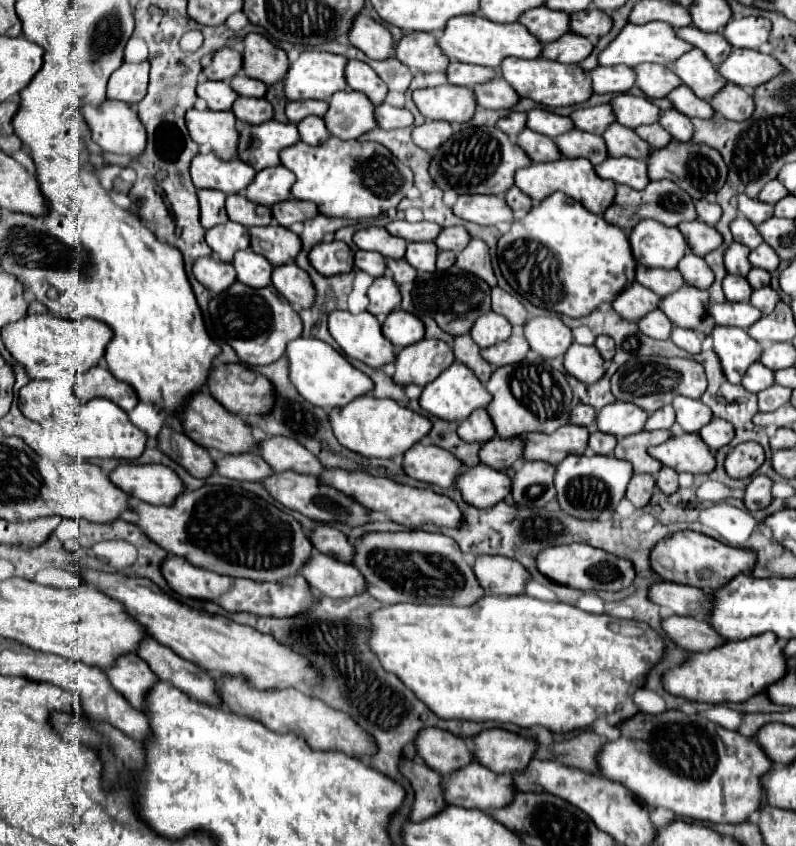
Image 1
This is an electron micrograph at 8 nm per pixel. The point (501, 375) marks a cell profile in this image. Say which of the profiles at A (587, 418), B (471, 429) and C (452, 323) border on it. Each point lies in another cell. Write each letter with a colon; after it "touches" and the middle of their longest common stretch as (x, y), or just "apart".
A: touches (569, 414)
B: touches (491, 420)
C: apart

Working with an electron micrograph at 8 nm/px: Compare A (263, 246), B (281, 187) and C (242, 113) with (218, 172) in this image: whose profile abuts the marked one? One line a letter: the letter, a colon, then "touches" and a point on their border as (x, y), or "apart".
A: apart
B: touches (250, 182)
C: apart

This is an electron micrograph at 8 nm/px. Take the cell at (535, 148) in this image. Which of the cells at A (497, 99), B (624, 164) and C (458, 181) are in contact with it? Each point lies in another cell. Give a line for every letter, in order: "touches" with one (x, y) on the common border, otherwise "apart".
A: apart
B: apart
C: touches (523, 150)

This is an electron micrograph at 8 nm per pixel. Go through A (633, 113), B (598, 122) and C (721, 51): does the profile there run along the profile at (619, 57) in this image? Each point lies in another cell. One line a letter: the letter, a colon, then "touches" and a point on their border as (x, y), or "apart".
A: apart
B: apart
C: touches (682, 39)

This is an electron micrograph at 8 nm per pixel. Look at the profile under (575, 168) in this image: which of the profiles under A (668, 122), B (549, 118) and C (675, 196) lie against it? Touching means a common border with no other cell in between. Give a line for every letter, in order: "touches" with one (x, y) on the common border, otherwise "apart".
A: apart
B: apart
C: touches (611, 201)

